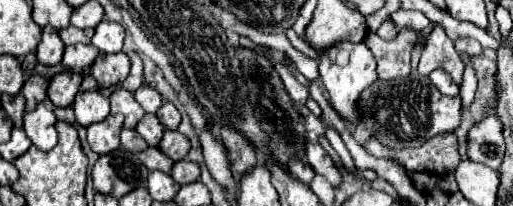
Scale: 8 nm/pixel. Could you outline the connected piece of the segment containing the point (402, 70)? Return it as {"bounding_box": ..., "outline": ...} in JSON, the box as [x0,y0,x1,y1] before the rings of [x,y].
{"bounding_box":[364,28,412,80],"outline":[[[402,28],[394,40],[383,40],[373,32],[367,34],[364,44],[372,50],[378,62],[380,80],[394,80],[398,76],[408,76],[412,72],[412,44],[408,44],[408,36],[412,36],[412,28]]]}

